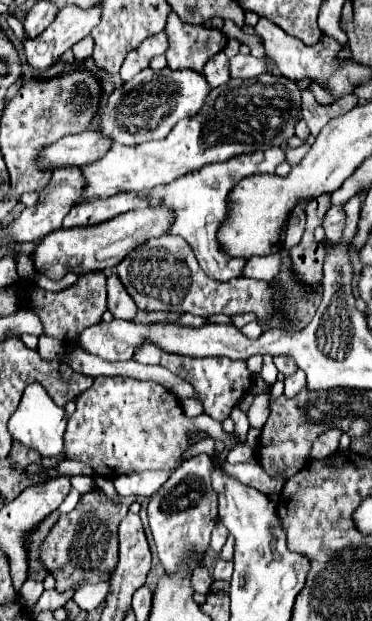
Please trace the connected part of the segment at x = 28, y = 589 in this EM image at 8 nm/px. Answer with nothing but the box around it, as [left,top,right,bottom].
[18,578,44,604]

